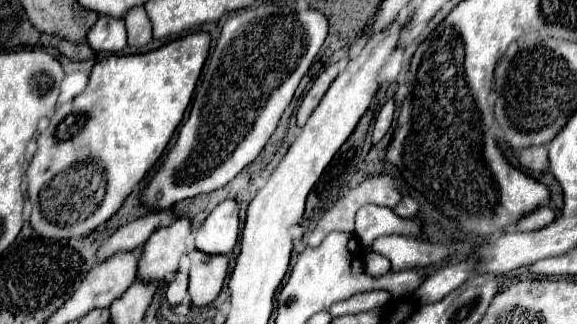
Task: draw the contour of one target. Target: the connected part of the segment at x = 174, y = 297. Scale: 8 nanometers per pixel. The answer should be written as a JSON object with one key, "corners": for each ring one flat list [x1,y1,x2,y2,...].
{"corners":[[177,271,173,281,167,285,165,297,171,307,177,307,187,301,187,281,189,281,189,275,185,271]]}

